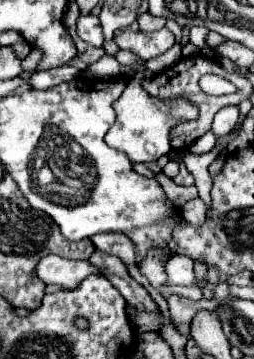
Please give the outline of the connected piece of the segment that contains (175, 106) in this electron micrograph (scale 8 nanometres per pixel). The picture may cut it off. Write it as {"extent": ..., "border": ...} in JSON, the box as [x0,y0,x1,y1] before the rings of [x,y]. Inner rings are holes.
{"extent":[105,75,197,163],"border":[[[139,75],[131,77],[123,95],[113,103],[113,109],[117,113],[117,121],[107,131],[105,141],[109,147],[127,153],[127,157],[133,163],[137,163],[137,161],[149,163],[149,161],[157,161],[161,155],[167,155],[171,151],[171,145],[169,145],[171,127],[179,119],[195,119],[197,117],[197,107],[187,103],[187,99],[175,99],[171,103],[171,101],[153,99],[151,95],[147,95],[147,91],[143,91],[143,87],[141,87]]]}

